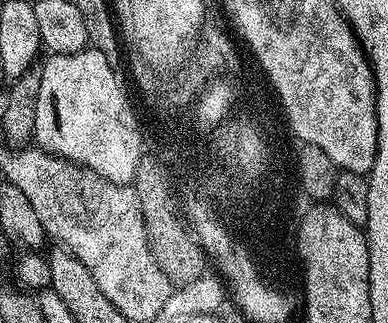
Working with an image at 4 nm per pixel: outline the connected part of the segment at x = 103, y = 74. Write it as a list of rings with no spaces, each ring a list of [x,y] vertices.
[[[78,51],[72,55],[48,54],[42,60],[41,90],[37,92],[37,121],[34,142],[51,155],[60,155],[70,163],[80,163],[93,173],[114,183],[130,184],[139,167],[139,119],[136,108],[123,92],[111,63],[103,51]]]

